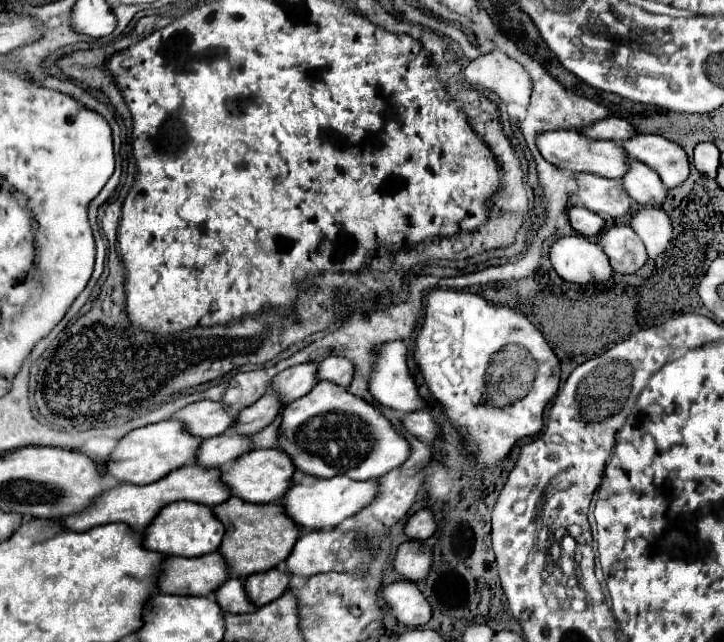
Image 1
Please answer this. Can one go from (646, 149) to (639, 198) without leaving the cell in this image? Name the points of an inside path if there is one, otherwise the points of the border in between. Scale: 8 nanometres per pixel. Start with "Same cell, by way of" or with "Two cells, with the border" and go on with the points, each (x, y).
Two cells, with the border (628, 158), (637, 159), (637, 161), (641, 161), (641, 163), (645, 163), (645, 165), (654, 169), (661, 178), (662, 184), (668, 189)

